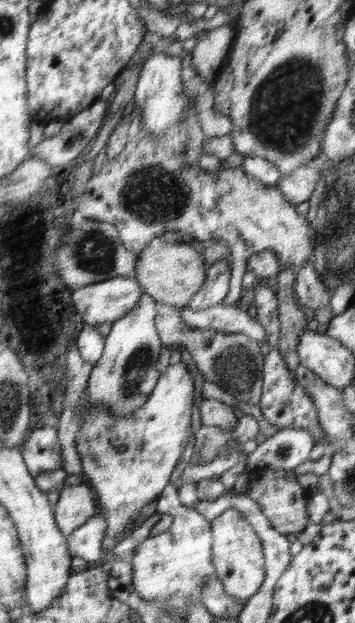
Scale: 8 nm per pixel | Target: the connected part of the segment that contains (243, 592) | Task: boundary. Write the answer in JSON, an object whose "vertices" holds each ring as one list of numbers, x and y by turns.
{"vertices":[[233,508,217,516,211,522,211,528,213,566,217,577,225,588,225,595,240,601,240,604,245,606,265,580,262,542,252,525,247,522,245,515]]}

